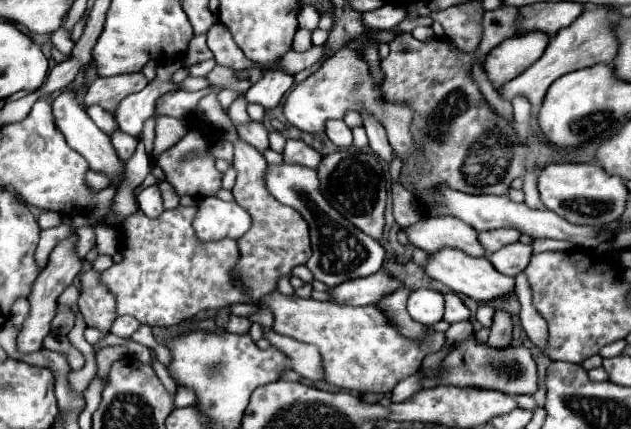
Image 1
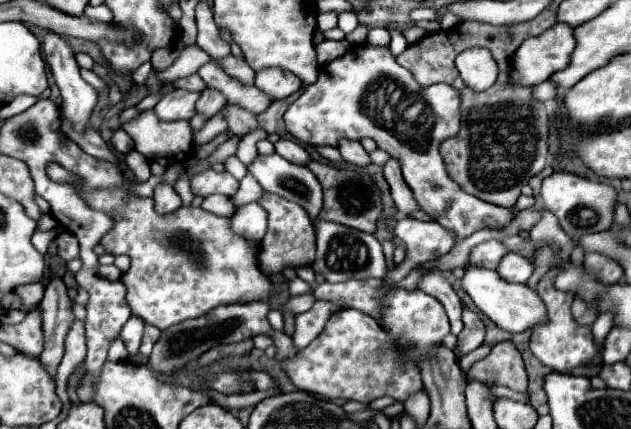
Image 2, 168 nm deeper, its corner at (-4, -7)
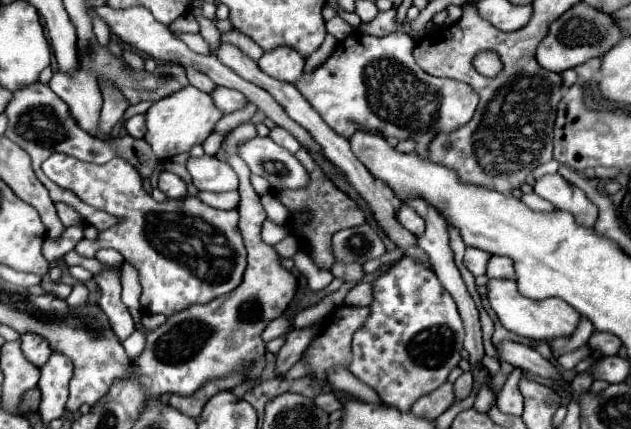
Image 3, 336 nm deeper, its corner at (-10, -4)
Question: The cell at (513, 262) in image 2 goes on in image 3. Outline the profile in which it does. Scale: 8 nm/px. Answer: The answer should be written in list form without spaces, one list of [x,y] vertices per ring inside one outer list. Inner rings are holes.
[[[493,255],[487,265],[487,277],[493,279],[515,279],[515,265],[509,257]]]

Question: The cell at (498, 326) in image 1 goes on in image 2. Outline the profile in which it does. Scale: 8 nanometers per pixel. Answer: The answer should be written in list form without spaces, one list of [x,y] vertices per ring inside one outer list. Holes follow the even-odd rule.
[[[501,342],[493,346],[489,356],[485,356],[483,360],[471,366],[467,376],[473,376],[489,386],[501,384],[515,392],[521,392],[527,396],[527,404],[531,404],[529,390],[527,390],[529,380],[527,380],[527,372],[523,366],[523,358],[519,350],[513,346],[513,342]]]

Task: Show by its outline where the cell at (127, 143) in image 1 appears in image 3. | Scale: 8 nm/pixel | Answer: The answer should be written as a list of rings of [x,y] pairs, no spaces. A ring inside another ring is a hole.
[[[135,115],[135,117],[127,119],[127,121],[125,121],[125,129],[127,129],[127,133],[129,133],[131,137],[141,139],[141,137],[145,135],[145,119],[143,119],[143,115]]]

